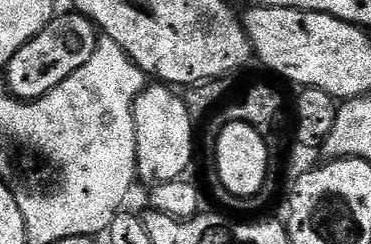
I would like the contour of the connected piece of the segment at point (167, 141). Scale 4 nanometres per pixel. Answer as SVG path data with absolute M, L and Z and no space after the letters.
M149 83L133 104L135 139L137 140L137 176L153 185L176 181L186 176L185 168L193 161L193 129L195 123L185 106L185 98L164 83Z

